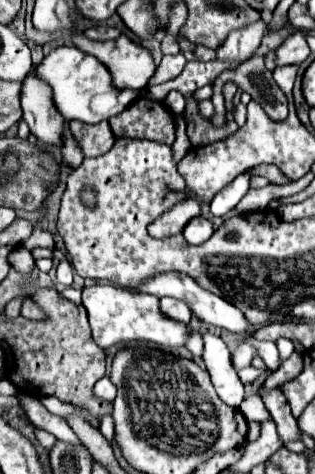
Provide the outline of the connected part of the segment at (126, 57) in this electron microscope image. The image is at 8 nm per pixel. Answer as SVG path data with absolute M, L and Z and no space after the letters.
M76 32L72 34L72 44L106 64L116 88L142 90L148 86L148 80L156 70L150 50L136 44L128 36L120 36L108 42L94 42Z

